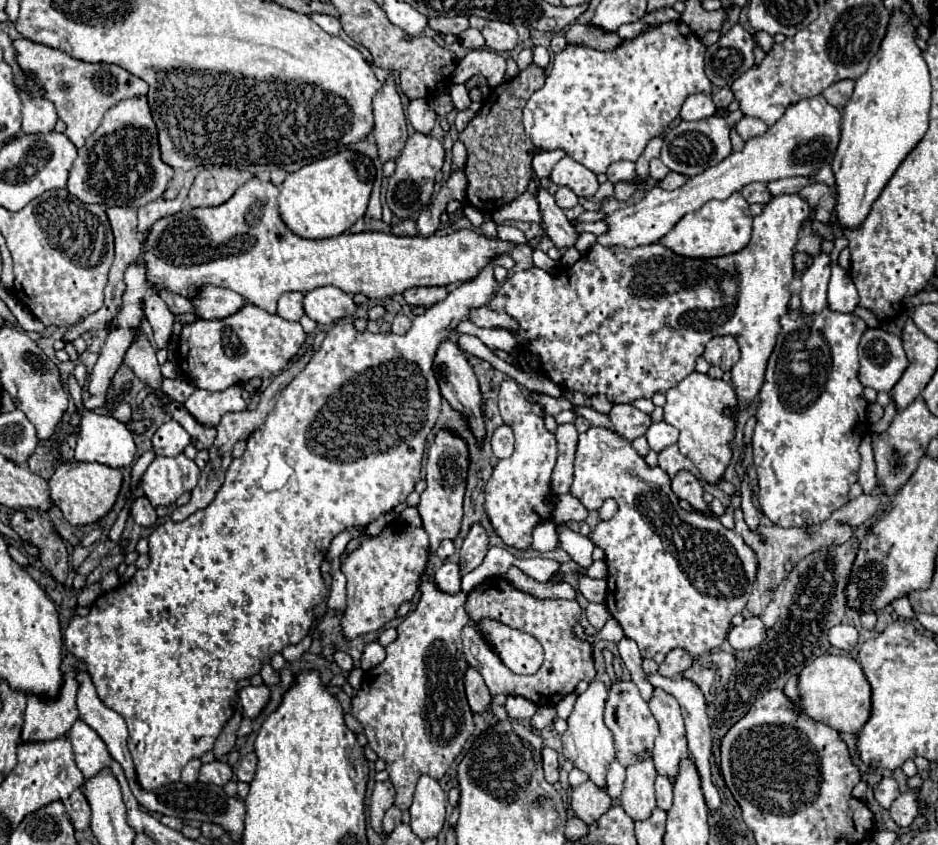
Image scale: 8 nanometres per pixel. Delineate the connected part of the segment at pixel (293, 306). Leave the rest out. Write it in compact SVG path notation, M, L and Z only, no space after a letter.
M284 293L278 299L278 311L276 313L288 321L298 321L304 315L302 299L304 299L304 293Z

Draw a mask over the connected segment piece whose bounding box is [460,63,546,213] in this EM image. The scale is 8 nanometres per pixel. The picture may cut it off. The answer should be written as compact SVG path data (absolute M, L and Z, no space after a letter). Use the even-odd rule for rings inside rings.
M530 63L512 81L490 89L488 97L482 101L482 109L460 133L460 141L468 151L464 173L468 179L466 203L470 207L482 213L494 213L504 207L504 203L514 201L526 191L532 179L532 157L534 153L540 153L540 149L536 149L524 133L522 109L530 95L544 85L544 79L544 71L538 65Z

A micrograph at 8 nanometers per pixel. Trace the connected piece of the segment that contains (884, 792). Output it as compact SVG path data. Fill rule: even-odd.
M882 779L876 787L874 787L874 797L876 801L884 807L884 809L890 809L892 801L898 797L898 787L896 787L896 781L894 779Z

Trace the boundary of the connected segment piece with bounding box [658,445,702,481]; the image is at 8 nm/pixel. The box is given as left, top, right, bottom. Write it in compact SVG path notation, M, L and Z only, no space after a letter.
M670 445L668 449L664 449L664 451L658 455L658 467L664 469L668 477L674 477L678 471L690 471L690 473L694 473L694 475L702 481L702 475L700 475L698 469L692 465L692 461L688 461L688 459L678 451L678 445Z

